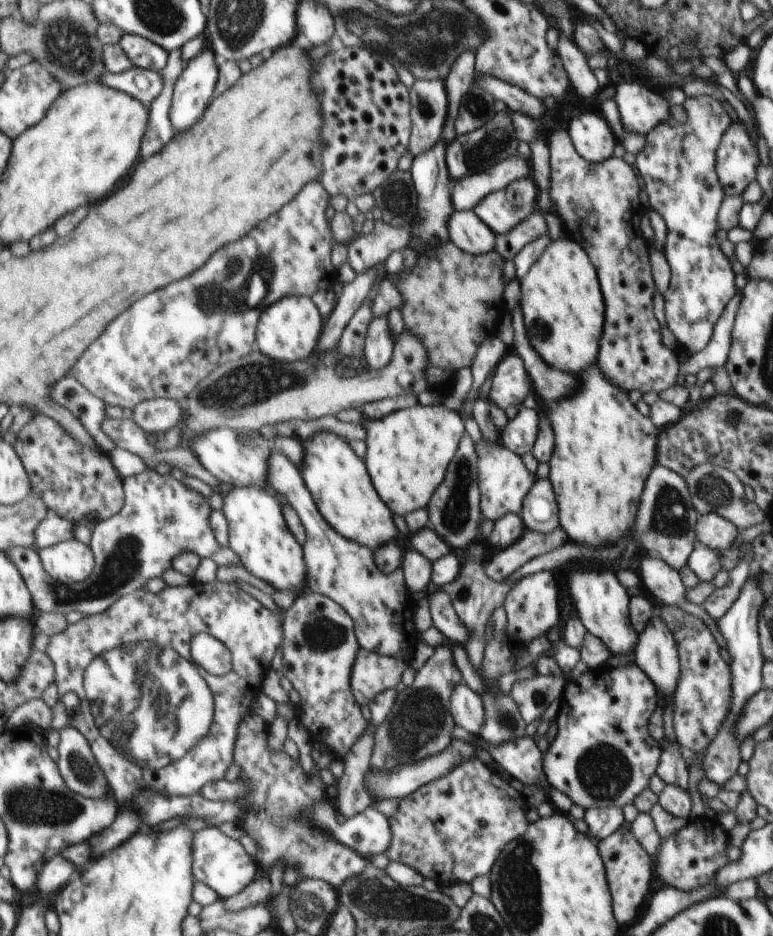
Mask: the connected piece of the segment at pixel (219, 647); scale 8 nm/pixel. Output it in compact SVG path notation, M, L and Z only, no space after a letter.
M206 633L193 636L191 661L210 674L224 674L231 670L231 652L218 639Z

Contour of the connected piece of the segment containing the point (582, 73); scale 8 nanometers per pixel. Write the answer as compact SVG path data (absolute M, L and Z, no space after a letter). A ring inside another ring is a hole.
M561 31L558 42L557 54L563 62L571 84L580 98L592 98L594 94L599 95L602 88L598 83L592 69L588 66L587 56L578 48L574 42L569 40Z

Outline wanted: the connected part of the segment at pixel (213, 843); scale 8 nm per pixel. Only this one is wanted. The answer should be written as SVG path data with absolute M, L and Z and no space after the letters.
M208 826L198 830L198 846L194 846L193 874L198 874L198 881L212 888L220 899L228 900L248 888L256 878L256 872L256 866L238 840L231 839L218 827Z

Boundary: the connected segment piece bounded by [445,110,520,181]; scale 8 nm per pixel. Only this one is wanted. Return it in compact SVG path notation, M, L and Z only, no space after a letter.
M498 111L496 116L474 132L457 136L451 143L446 144L447 167L451 180L461 178L492 168L498 162L505 161L517 154L518 143L516 129L509 115L510 111Z

